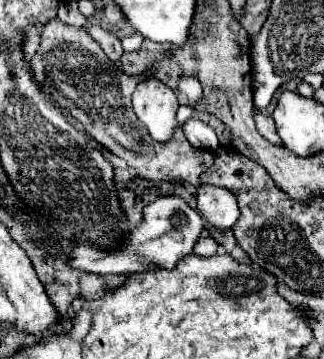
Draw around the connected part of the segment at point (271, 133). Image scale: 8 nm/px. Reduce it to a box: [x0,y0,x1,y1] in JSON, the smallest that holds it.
[254,108,282,146]

